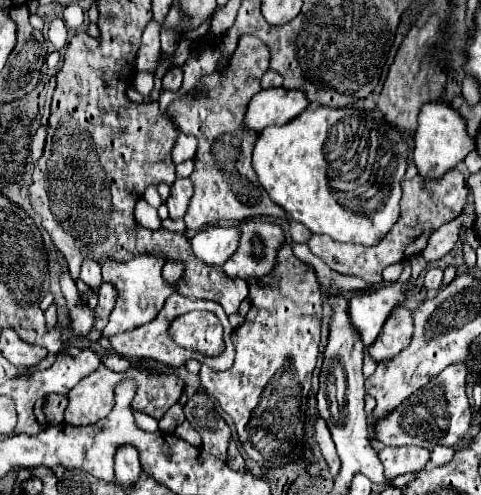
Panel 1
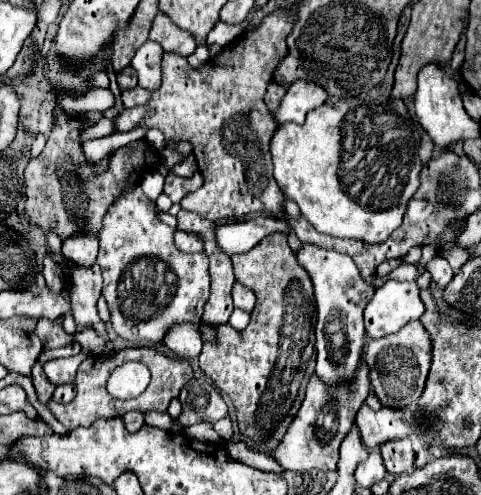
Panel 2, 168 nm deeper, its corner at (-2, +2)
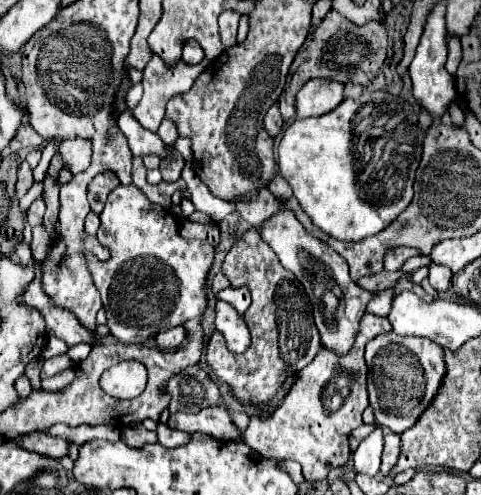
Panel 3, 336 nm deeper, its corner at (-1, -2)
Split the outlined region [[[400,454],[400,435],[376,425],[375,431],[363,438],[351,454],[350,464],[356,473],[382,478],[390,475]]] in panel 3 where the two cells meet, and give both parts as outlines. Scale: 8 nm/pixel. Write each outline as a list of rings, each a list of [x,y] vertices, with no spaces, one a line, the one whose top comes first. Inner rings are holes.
[[[376,425],[375,431],[363,438],[355,453],[351,454],[350,464],[356,473],[369,477],[379,476],[379,467],[384,450],[384,431],[383,427]]]
[[[389,429],[384,431],[384,450],[382,452],[381,464],[379,467],[379,477],[390,475],[392,468],[397,464],[401,454],[400,435],[390,432]]]

